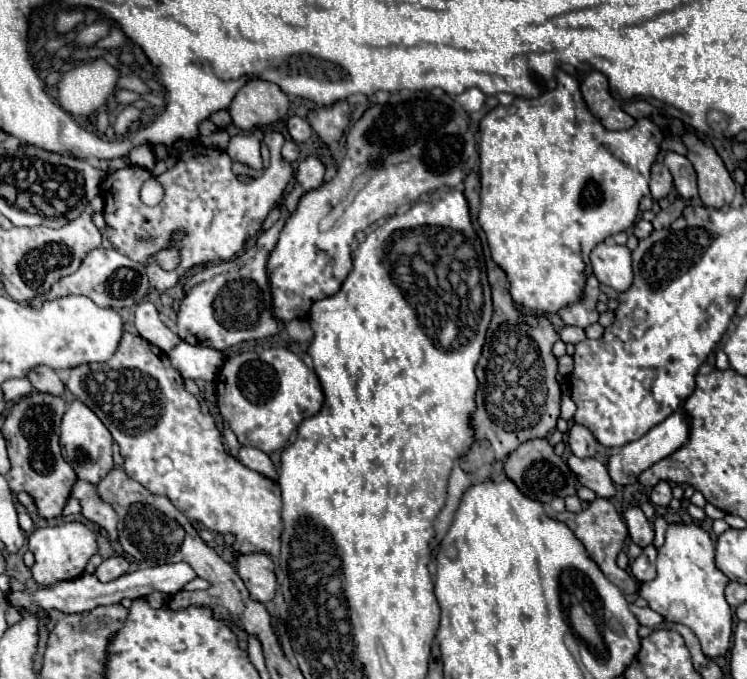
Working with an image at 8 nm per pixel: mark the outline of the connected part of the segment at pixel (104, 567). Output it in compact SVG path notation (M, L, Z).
M109 557L105 559L97 571L95 571L95 577L99 581L113 581L117 577L121 577L123 573L129 571L129 561L125 557Z

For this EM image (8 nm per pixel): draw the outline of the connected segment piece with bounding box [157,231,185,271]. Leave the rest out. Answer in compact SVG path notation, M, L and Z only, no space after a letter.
M175 231L173 237L171 237L171 245L169 245L167 249L161 249L161 251L157 253L157 257L159 257L159 267L161 267L161 269L173 271L173 269L179 267L179 261L181 261L181 257L179 257L179 241L181 241L183 237L185 237L183 231Z

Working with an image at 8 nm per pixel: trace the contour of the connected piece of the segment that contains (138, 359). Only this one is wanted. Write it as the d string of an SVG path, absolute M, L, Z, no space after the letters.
M123 333L123 339L115 351L115 355L105 363L79 365L71 369L67 389L83 401L95 415L103 421L103 425L111 431L113 439L121 447L123 469L125 473L139 481L145 489L155 495L165 495L171 503L185 513L189 521L199 521L211 531L233 533L237 541L233 543L239 553L267 553L271 557L279 555L279 535L281 535L281 491L279 485L245 467L237 459L233 459L223 445L221 433L217 429L215 419L210 413L201 411L199 401L185 391L183 377L169 363L169 357L149 341L139 335Z

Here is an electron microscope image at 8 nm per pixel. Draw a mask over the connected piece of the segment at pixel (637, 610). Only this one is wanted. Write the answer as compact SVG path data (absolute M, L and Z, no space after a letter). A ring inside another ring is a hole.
M629 605L629 609L633 611L633 615L639 619L639 623L641 625L645 625L645 627L657 627L657 613L653 611L653 609L649 609L649 607L645 607L645 609L641 609L641 607L637 607L637 605Z

